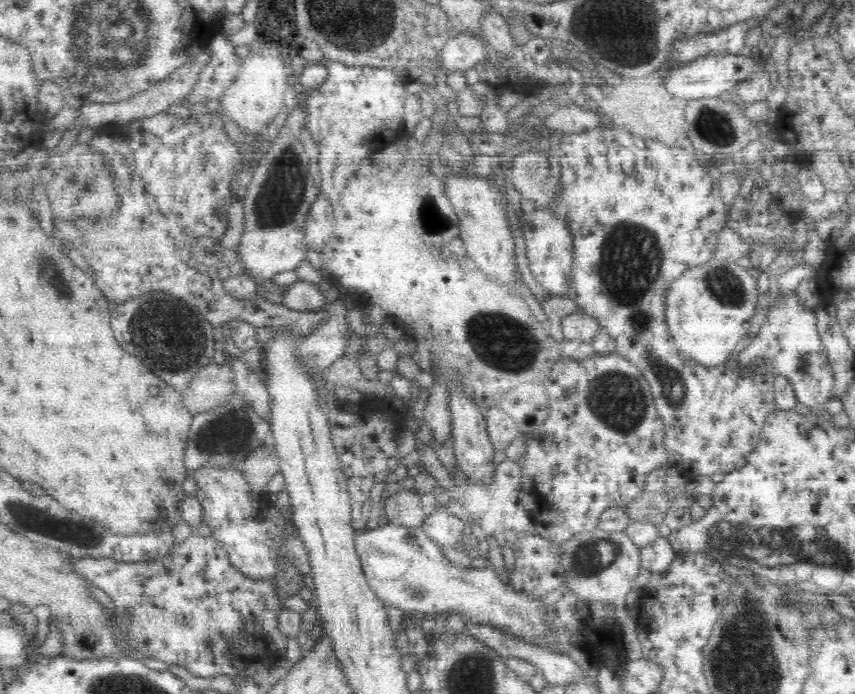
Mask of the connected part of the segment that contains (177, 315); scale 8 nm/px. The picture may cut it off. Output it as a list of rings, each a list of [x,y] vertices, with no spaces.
[[[146,292],[142,296],[134,296],[126,302],[112,305],[112,314],[110,314],[114,338],[118,344],[130,354],[138,357],[142,364],[152,371],[158,378],[161,378],[166,384],[172,386],[178,392],[184,392],[188,383],[194,378],[194,374],[200,366],[211,363],[223,357],[224,349],[218,340],[218,331],[206,320],[193,304],[180,300],[172,294],[166,292]]]

